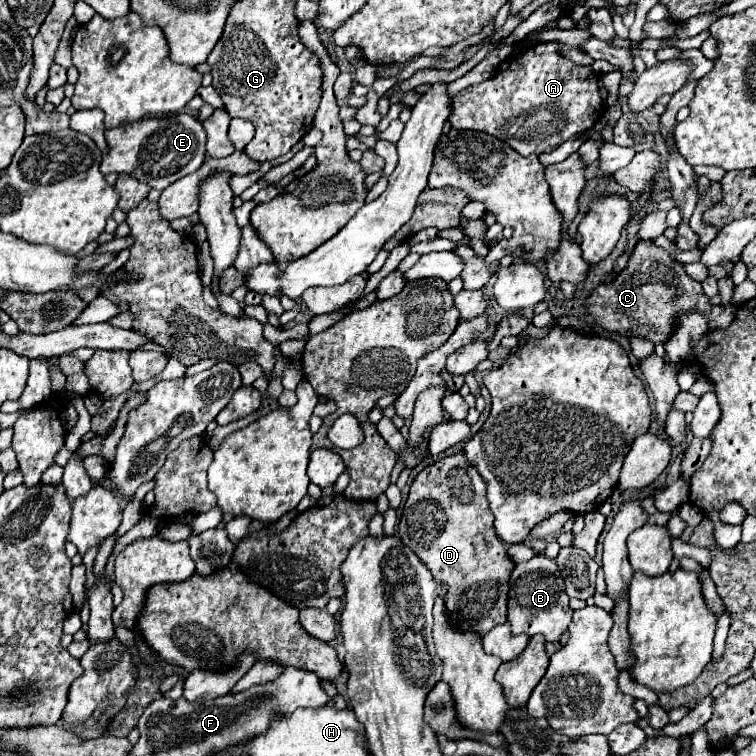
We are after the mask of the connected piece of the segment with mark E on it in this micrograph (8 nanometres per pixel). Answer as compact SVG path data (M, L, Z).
M177 112L161 118L143 118L123 128L105 130L109 150L103 154L101 172L127 172L151 188L165 190L175 180L195 172L205 160L205 130L201 122L189 112Z

